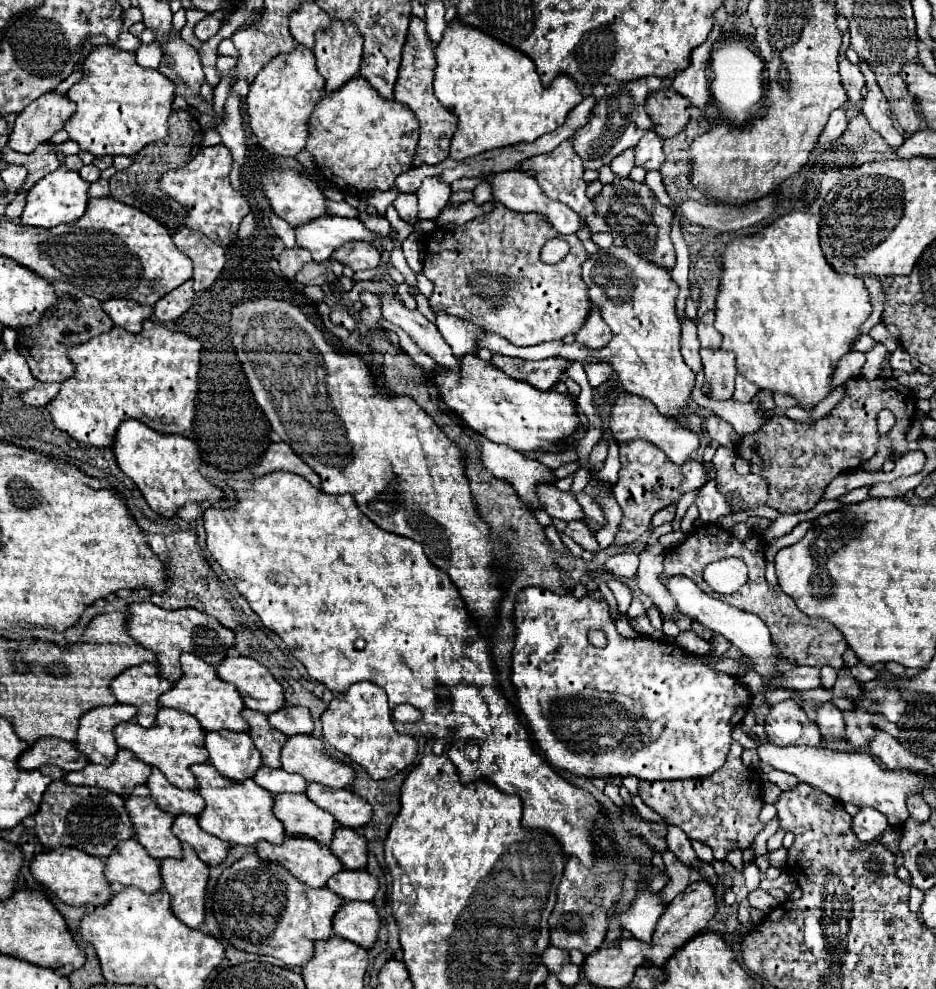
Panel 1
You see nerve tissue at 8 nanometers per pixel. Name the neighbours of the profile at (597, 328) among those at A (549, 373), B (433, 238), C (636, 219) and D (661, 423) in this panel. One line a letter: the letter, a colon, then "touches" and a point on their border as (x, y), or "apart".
A: apart
B: touches (586, 321)
C: apart
D: apart

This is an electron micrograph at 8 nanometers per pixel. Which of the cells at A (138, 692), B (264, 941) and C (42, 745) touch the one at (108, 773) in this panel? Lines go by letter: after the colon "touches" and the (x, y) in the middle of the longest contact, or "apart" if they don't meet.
A: apart
B: apart
C: touches (77, 770)

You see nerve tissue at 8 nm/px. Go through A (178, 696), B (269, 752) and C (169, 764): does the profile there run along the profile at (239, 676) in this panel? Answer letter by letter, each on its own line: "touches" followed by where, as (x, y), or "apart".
A: touches (230, 684)
B: touches (256, 710)
C: apart

